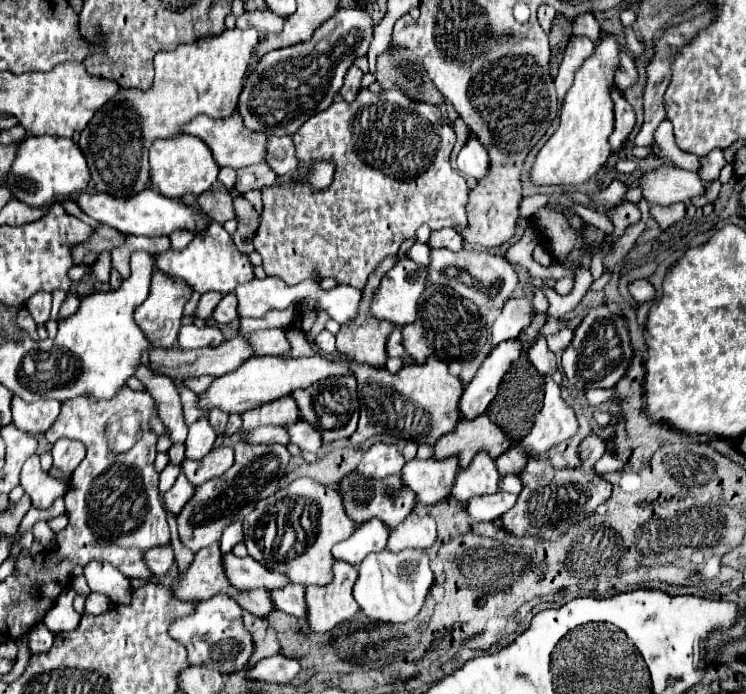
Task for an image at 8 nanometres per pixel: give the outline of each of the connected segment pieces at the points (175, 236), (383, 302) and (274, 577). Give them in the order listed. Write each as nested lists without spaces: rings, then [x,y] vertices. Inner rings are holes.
[[[171,233],[171,249],[173,251],[183,251],[183,247],[187,247],[191,243],[191,235],[189,233]]]
[[[411,259],[399,261],[381,281],[375,301],[371,303],[371,315],[387,319],[395,325],[407,325],[417,319],[417,301],[427,281],[427,267]]]
[[[233,553],[223,555],[225,573],[231,581],[231,585],[239,591],[253,591],[253,589],[283,589],[291,581],[275,571],[265,569],[261,563],[257,563],[253,557],[235,557]]]

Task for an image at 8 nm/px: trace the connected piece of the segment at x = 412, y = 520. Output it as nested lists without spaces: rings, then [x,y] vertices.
[[[415,507],[409,517],[405,517],[399,527],[389,531],[389,545],[393,553],[401,553],[403,549],[421,549],[427,551],[437,541],[435,521],[425,513],[425,507]]]

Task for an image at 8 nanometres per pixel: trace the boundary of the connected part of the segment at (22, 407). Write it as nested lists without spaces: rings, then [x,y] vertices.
[[[13,397],[13,423],[31,435],[45,433],[59,417],[59,401],[39,401],[39,405],[27,405],[23,399]]]

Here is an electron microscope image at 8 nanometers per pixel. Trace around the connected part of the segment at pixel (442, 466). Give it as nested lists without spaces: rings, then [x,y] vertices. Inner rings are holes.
[[[447,457],[447,459],[413,459],[409,463],[405,463],[403,467],[403,483],[413,489],[417,495],[419,495],[419,503],[425,503],[425,505],[437,505],[441,501],[445,501],[447,497],[451,497],[451,487],[455,483],[455,477],[459,473],[459,457]]]

